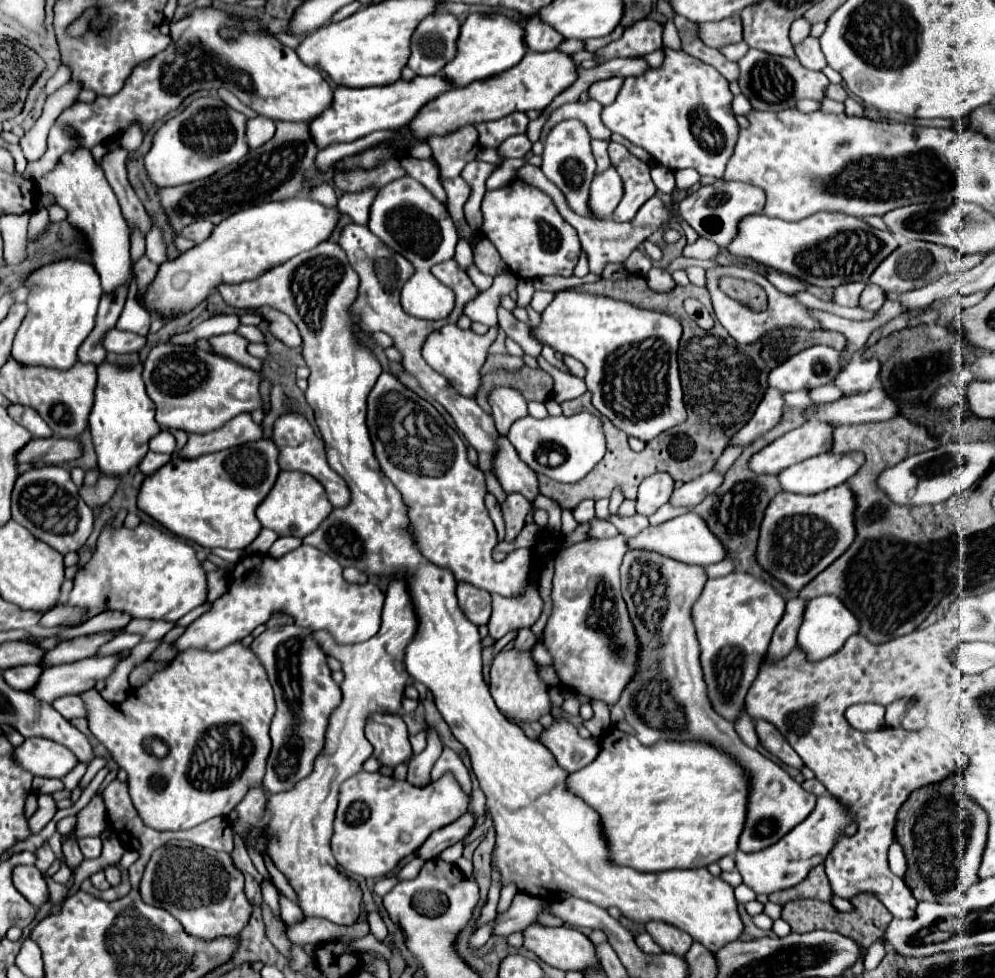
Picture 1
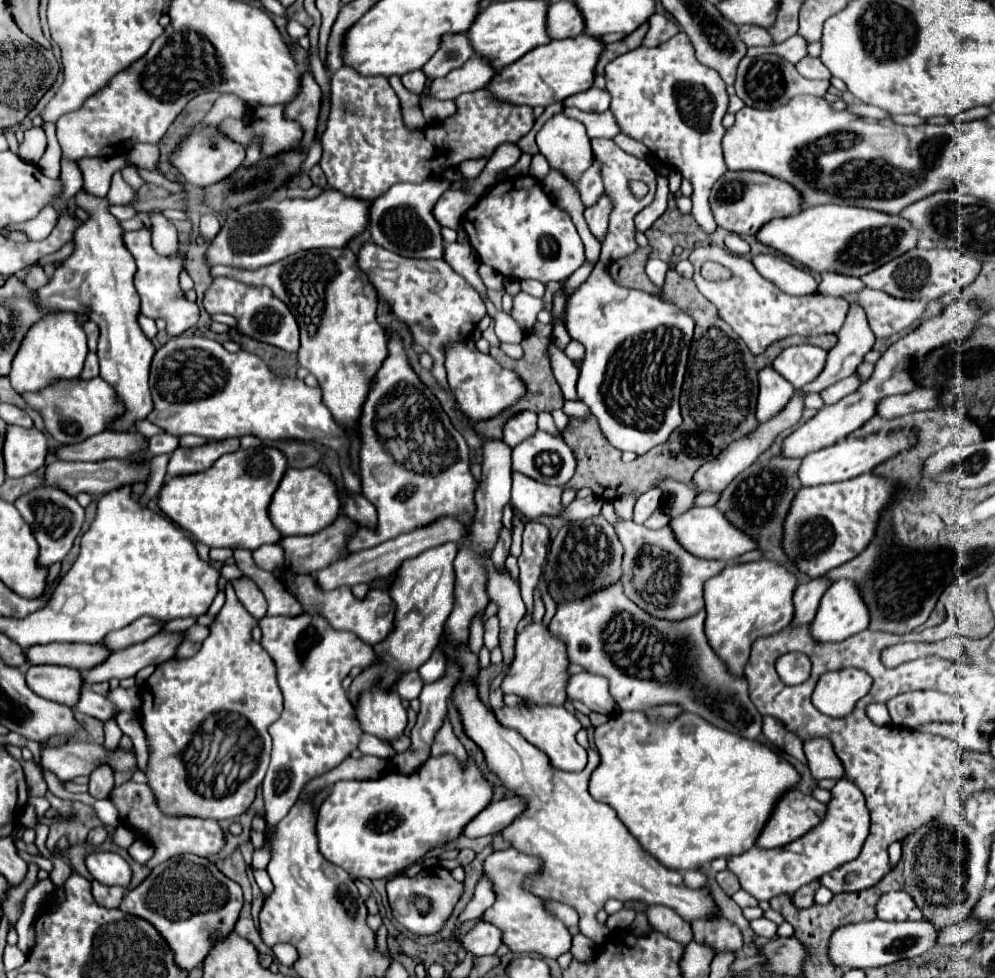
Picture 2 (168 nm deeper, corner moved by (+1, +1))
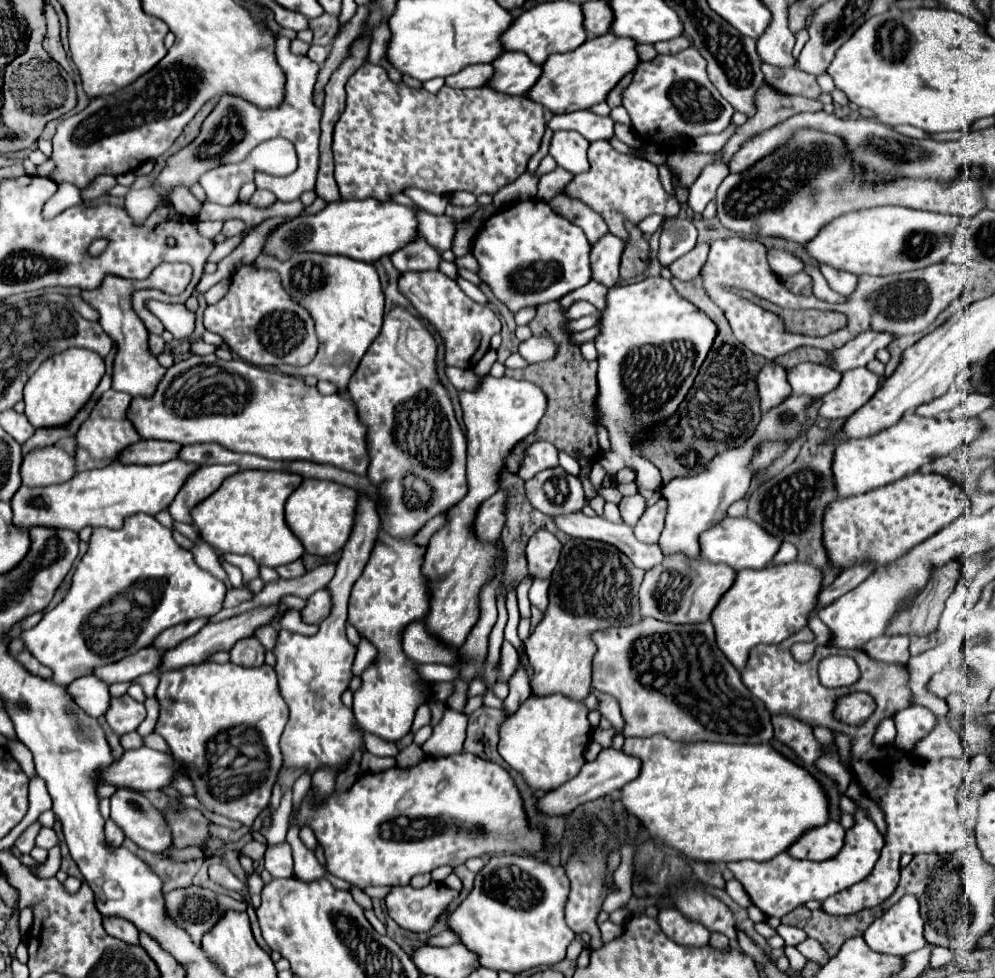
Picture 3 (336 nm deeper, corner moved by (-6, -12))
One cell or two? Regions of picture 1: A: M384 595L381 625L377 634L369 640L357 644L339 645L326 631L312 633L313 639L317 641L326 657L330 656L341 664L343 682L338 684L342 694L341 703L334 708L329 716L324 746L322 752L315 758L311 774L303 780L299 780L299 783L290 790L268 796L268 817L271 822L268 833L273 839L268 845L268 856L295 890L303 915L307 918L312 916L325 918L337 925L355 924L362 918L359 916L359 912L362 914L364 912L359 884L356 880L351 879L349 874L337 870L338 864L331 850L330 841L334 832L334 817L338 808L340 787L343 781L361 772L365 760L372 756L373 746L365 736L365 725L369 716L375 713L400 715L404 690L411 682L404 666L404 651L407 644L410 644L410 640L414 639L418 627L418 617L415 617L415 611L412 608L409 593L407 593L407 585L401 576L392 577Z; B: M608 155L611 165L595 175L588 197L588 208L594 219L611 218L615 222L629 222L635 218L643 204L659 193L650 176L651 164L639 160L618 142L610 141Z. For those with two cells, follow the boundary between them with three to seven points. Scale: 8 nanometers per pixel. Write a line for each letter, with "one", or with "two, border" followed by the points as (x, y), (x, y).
A: one
B: two, border (611, 165), (622, 180), (623, 194), (610, 217)

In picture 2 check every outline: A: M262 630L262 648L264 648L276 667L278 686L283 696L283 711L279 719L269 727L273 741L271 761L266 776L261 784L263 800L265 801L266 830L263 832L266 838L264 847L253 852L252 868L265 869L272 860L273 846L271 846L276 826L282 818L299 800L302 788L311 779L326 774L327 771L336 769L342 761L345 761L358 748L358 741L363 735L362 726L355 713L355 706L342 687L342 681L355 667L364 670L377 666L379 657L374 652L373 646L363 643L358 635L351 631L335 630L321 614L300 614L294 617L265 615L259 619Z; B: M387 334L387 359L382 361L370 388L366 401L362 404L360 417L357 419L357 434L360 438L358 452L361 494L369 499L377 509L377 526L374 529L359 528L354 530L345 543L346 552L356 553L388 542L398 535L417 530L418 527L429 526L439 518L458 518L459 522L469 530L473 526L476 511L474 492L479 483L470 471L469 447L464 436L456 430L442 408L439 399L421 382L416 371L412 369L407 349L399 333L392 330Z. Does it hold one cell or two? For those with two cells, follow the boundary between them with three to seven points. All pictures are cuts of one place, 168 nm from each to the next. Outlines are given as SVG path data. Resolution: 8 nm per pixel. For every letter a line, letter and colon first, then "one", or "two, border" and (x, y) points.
A: one
B: one

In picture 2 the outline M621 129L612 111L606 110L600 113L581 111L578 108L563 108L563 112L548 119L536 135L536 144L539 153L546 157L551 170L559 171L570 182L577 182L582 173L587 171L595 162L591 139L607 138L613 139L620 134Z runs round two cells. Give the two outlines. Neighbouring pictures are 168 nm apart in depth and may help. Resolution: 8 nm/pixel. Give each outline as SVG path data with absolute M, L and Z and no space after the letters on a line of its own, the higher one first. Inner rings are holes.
M563 108L563 114L567 117L577 119L586 129L588 138L613 139L620 134L621 129L612 111L606 110L600 113L590 113L581 111L578 108Z
M563 112L548 119L538 131L535 140L539 153L546 157L551 170L559 171L559 174L564 176L566 180L570 180L570 182L577 182L582 173L587 171L595 162L591 140L588 138L584 125L577 119L567 117Z

